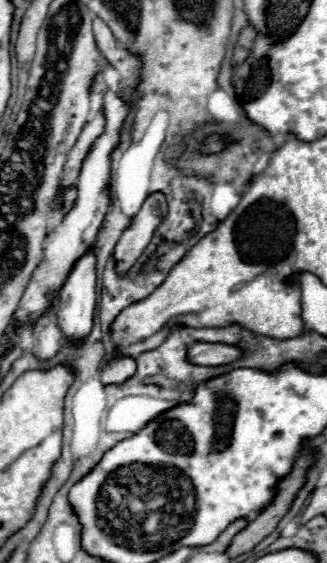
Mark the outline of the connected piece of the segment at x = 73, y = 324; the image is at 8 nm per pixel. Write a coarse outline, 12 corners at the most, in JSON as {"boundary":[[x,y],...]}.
{"boundary":[[86,252],[60,292],[58,324],[68,340],[90,334],[96,254]]}

